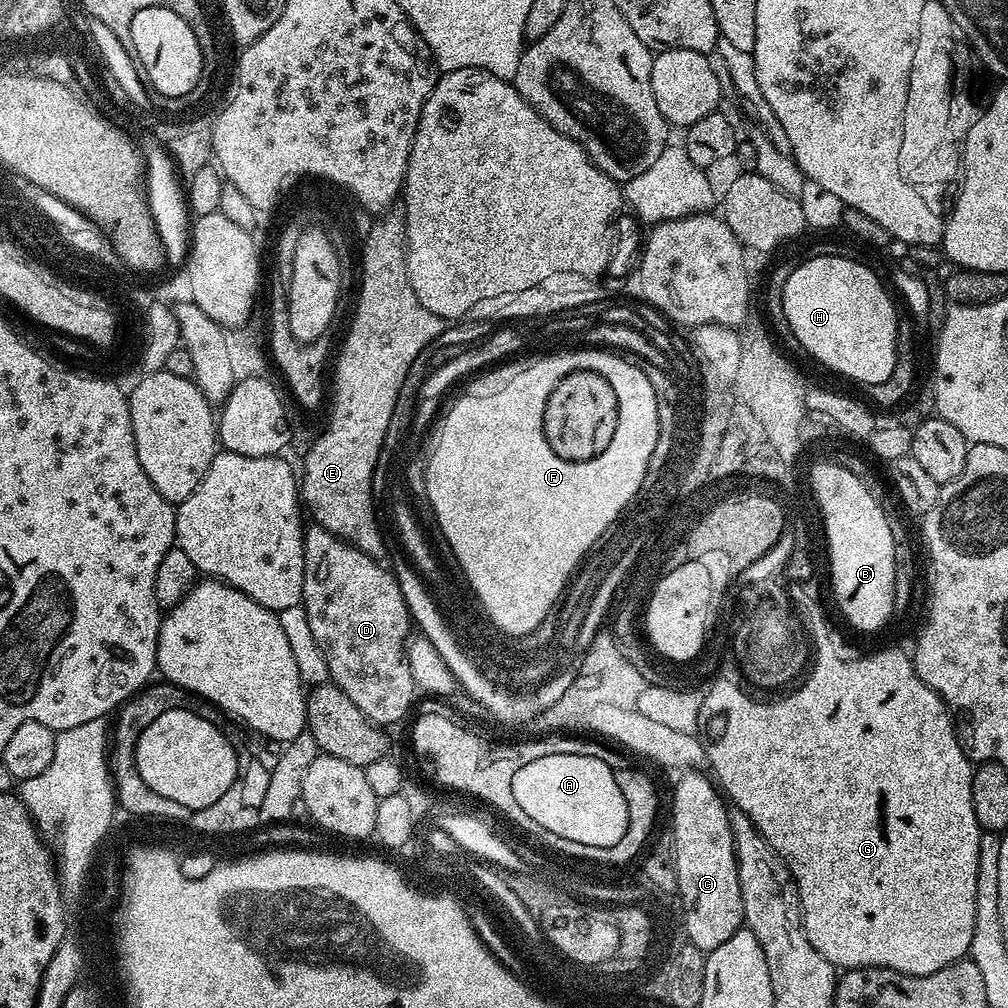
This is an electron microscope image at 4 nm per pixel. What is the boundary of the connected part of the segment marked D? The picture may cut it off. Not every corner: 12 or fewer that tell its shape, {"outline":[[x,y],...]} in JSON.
{"outline":[[313,523],[304,598],[331,683],[380,728],[407,714],[395,575]]}

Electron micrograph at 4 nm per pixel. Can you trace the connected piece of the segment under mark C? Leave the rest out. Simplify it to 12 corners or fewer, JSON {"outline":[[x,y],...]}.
{"outline":[[703,771],[672,792],[688,940],[744,924],[730,811]]}

